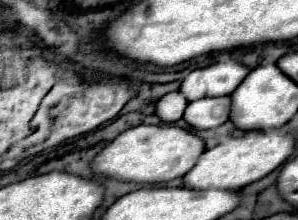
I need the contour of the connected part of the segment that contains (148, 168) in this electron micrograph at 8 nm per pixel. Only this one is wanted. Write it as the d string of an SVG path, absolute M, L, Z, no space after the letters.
M138 125L120 133L94 159L94 171L136 183L162 183L186 175L204 153L204 139L176 125Z

